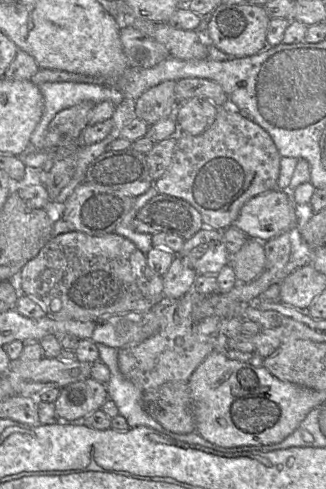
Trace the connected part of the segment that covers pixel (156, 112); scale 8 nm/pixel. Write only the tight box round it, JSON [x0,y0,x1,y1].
[135,81,176,125]

